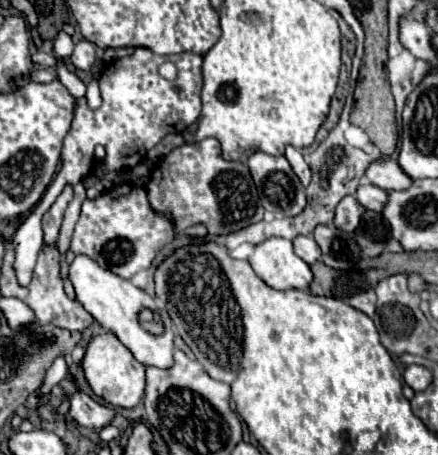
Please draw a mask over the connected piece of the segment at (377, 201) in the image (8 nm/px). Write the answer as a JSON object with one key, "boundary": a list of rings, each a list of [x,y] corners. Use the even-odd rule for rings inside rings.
{"boundary":[[[362,185],[358,187],[356,191],[356,199],[366,207],[366,209],[372,209],[372,211],[382,211],[386,201],[388,201],[388,193],[376,185]]]}

